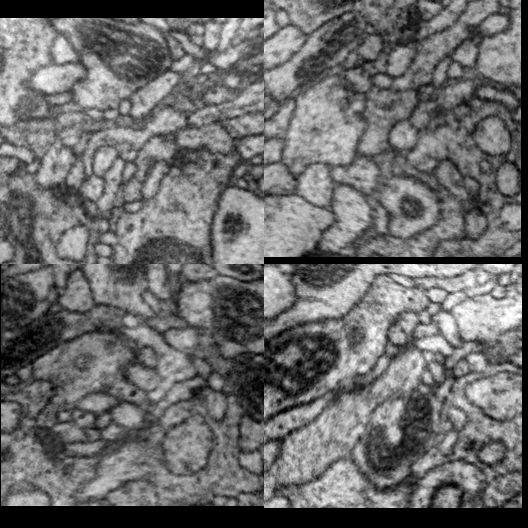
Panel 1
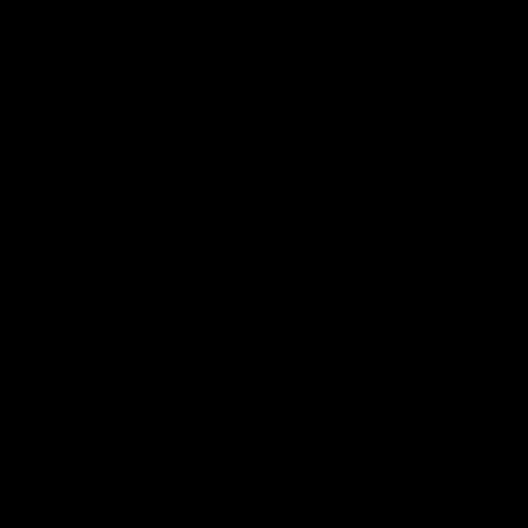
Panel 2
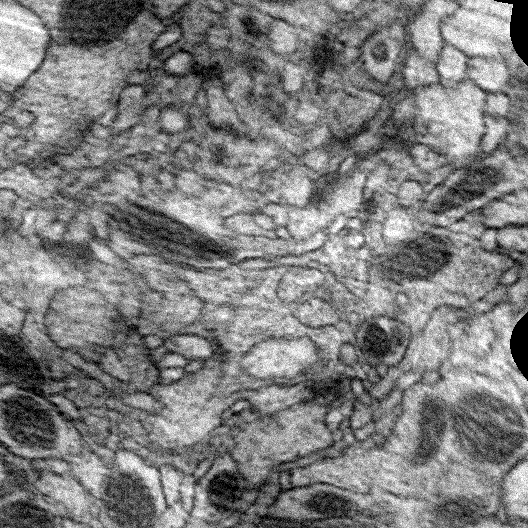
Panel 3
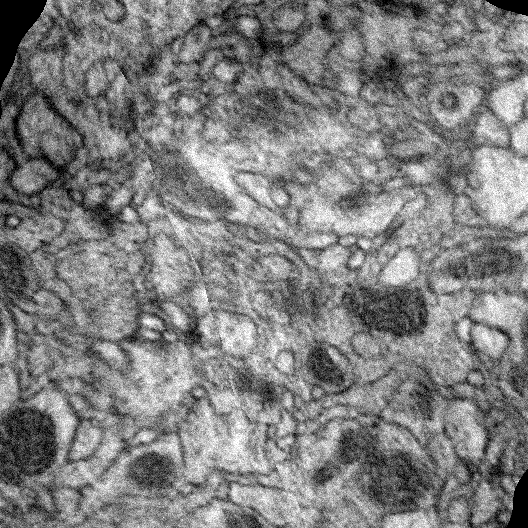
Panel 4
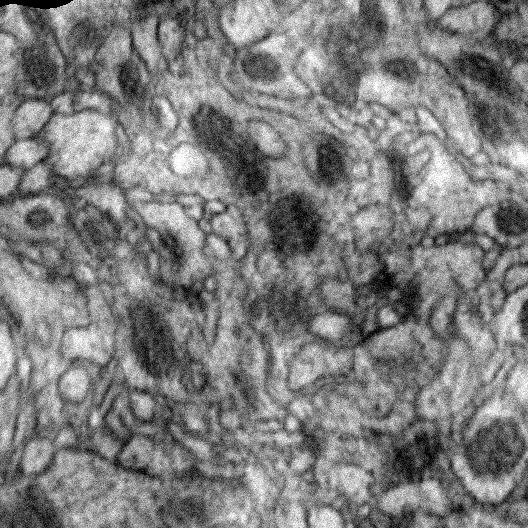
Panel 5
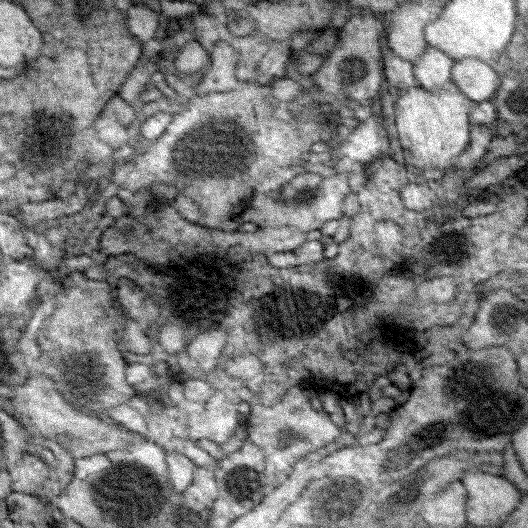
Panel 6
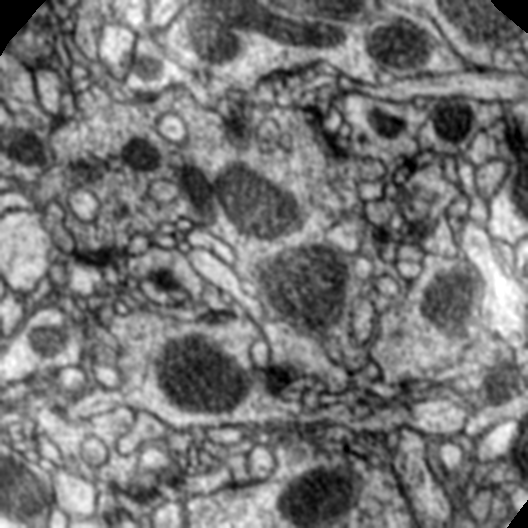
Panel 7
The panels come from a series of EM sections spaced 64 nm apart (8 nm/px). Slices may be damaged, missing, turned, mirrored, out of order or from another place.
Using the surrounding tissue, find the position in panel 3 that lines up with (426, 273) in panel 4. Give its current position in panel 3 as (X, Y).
(425, 217)

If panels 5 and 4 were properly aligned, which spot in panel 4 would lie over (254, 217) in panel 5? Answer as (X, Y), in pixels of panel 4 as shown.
(326, 280)

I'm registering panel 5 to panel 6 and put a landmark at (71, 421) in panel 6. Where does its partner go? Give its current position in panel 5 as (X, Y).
(459, 362)

